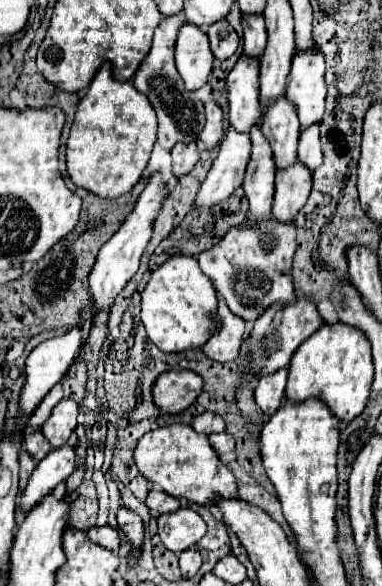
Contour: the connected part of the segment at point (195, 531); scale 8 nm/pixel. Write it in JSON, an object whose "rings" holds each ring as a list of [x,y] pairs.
{"rings":[[[177,509],[173,513],[165,513],[159,517],[159,537],[163,545],[181,553],[195,545],[205,535],[205,523],[193,509]]]}

